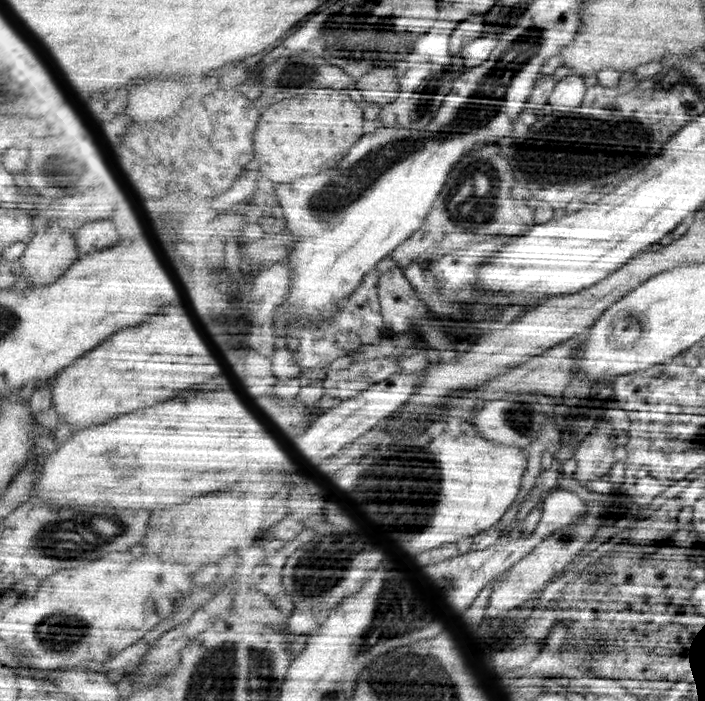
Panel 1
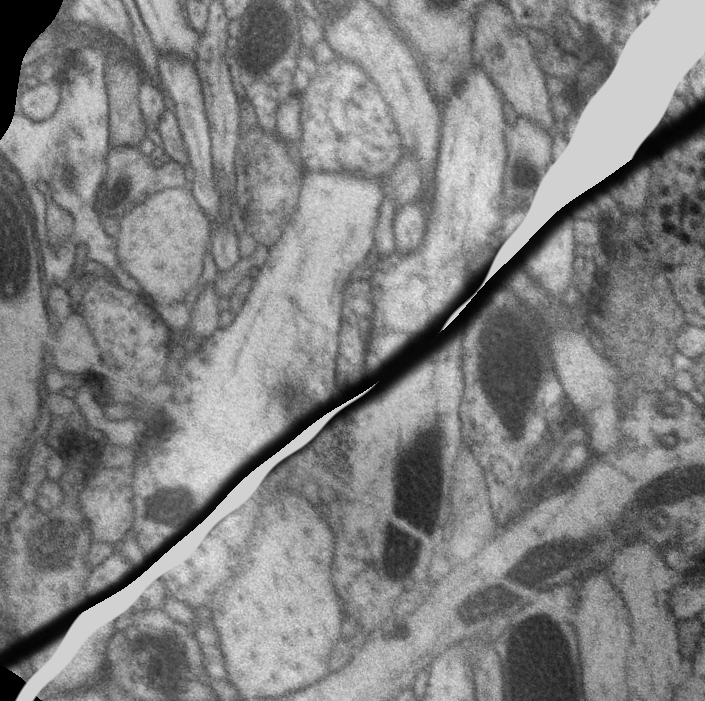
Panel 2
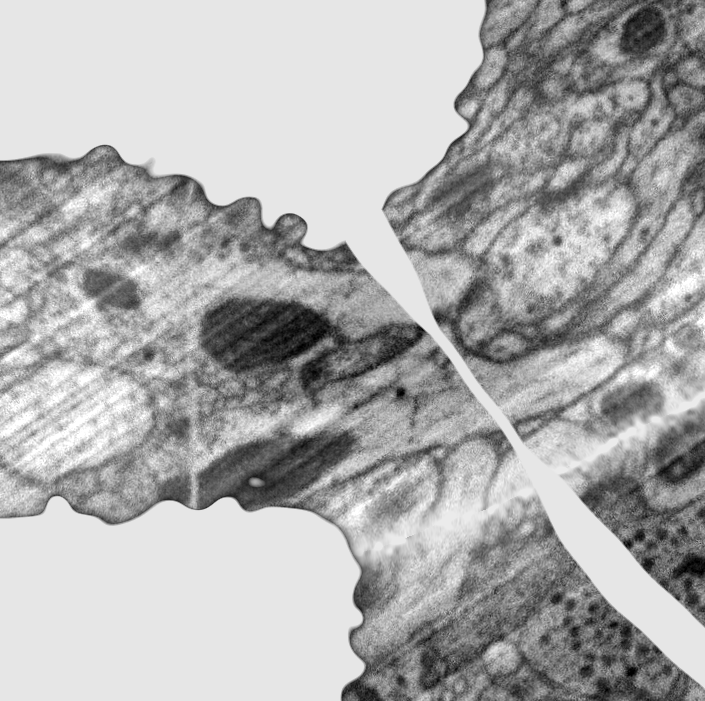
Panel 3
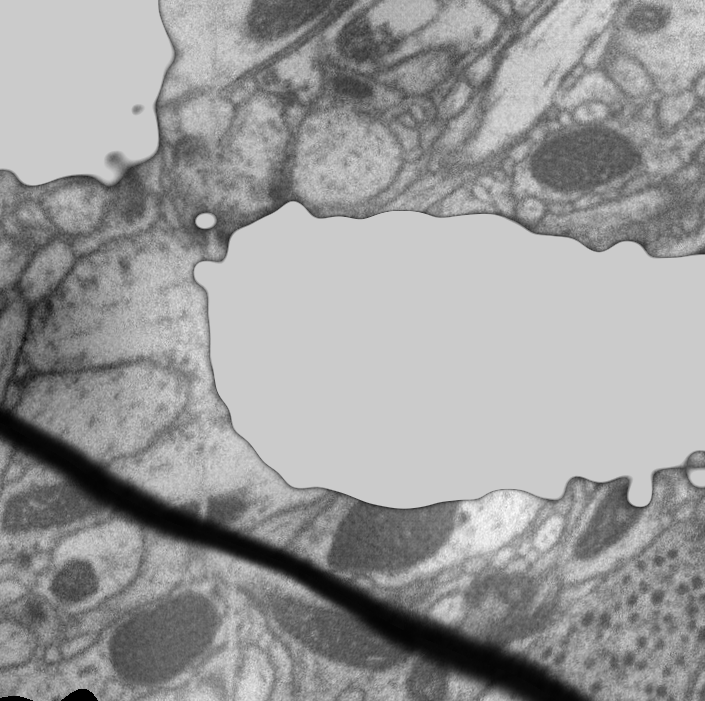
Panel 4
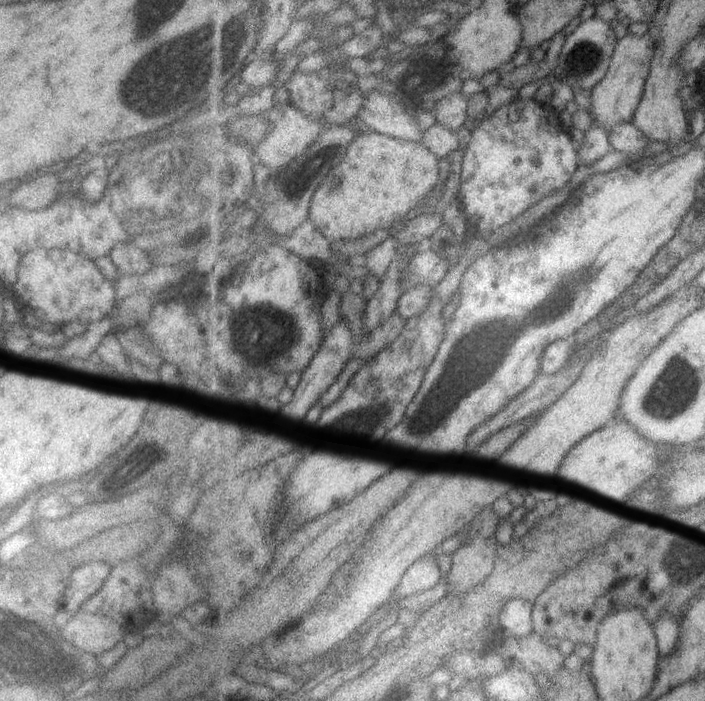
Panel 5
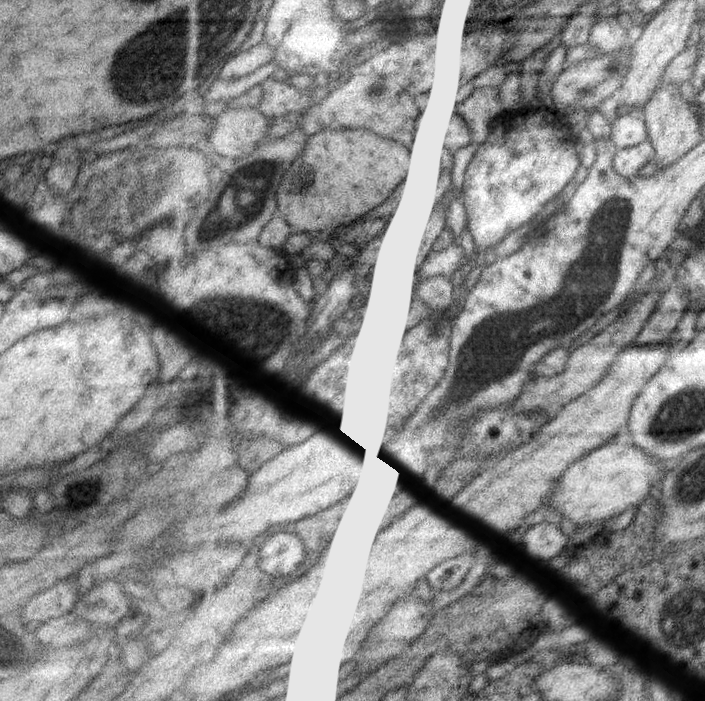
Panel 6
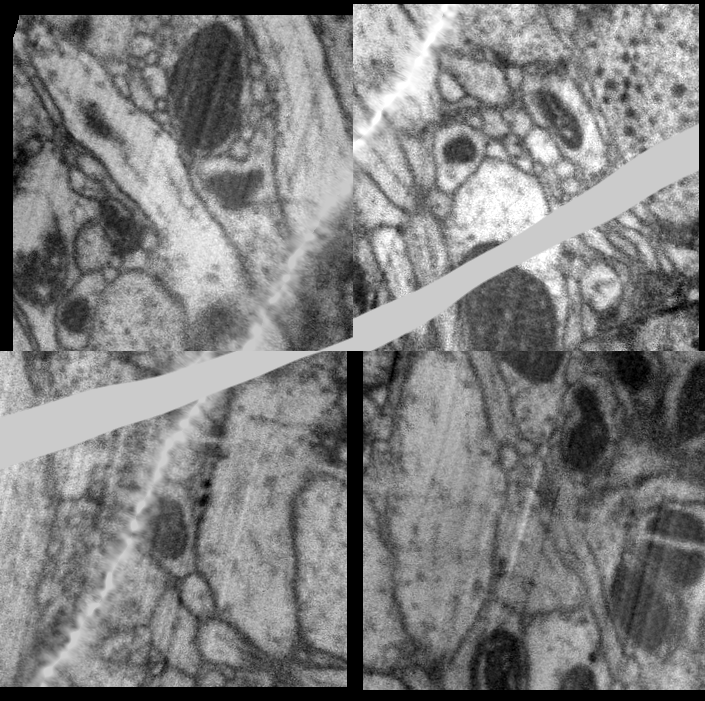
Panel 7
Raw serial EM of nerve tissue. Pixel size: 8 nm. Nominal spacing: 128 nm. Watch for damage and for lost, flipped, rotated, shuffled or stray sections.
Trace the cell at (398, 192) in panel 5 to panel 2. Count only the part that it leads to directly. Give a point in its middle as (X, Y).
(163, 242)

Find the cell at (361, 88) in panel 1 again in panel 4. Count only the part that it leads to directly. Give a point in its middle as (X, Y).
(419, 76)

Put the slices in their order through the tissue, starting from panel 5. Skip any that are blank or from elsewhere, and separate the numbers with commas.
5, 6, 3, 2, 4, 7, 1

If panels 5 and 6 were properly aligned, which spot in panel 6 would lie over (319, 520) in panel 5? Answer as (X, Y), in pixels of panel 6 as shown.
(312, 509)

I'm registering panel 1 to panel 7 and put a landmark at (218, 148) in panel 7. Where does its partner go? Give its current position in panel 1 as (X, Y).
(517, 175)

